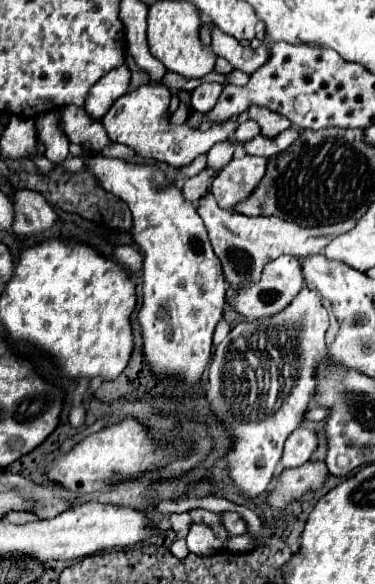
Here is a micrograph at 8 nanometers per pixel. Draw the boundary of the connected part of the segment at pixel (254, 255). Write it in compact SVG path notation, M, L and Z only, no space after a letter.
M206 193L200 207L198 207L200 217L204 219L204 225L208 229L212 247L216 257L222 263L224 269L224 277L230 281L230 285L246 285L248 281L256 281L256 277L260 277L260 269L284 255L290 253L294 257L308 257L314 253L314 245L316 243L316 253L322 253L324 247L338 235L350 231L354 227L354 221L342 221L336 225L320 225L320 227L300 227L296 223L288 223L282 221L278 217L244 217L240 213L232 213L232 211L224 211L216 205L212 193Z

